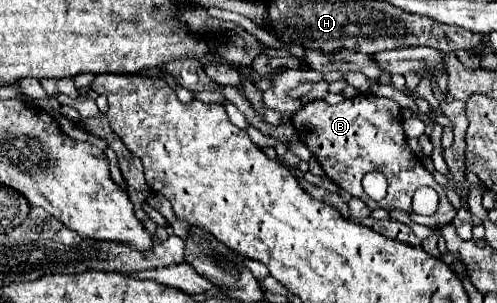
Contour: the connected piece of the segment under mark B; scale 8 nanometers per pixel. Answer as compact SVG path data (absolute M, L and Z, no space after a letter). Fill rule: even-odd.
M361 93L357 97L345 99L339 105L329 105L323 99L309 101L307 105L301 107L301 111L297 111L293 115L293 127L297 129L299 139L307 145L311 155L317 157L325 175L329 179L333 179L349 195L365 201L365 205L371 211L377 207L381 207L385 211L399 209L399 211L409 213L415 223L427 225L433 229L441 229L453 221L457 211L445 197L443 187L439 187L439 183L433 179L433 175L423 167L423 161L411 153L407 139L405 139L405 131L403 131L401 107L393 99ZM369 171L381 171L389 183L387 197L379 203L375 203L371 199L363 199L361 179ZM421 185L439 189L439 209L435 211L435 215L425 217L425 215L413 213L413 209L411 209L413 193Z

